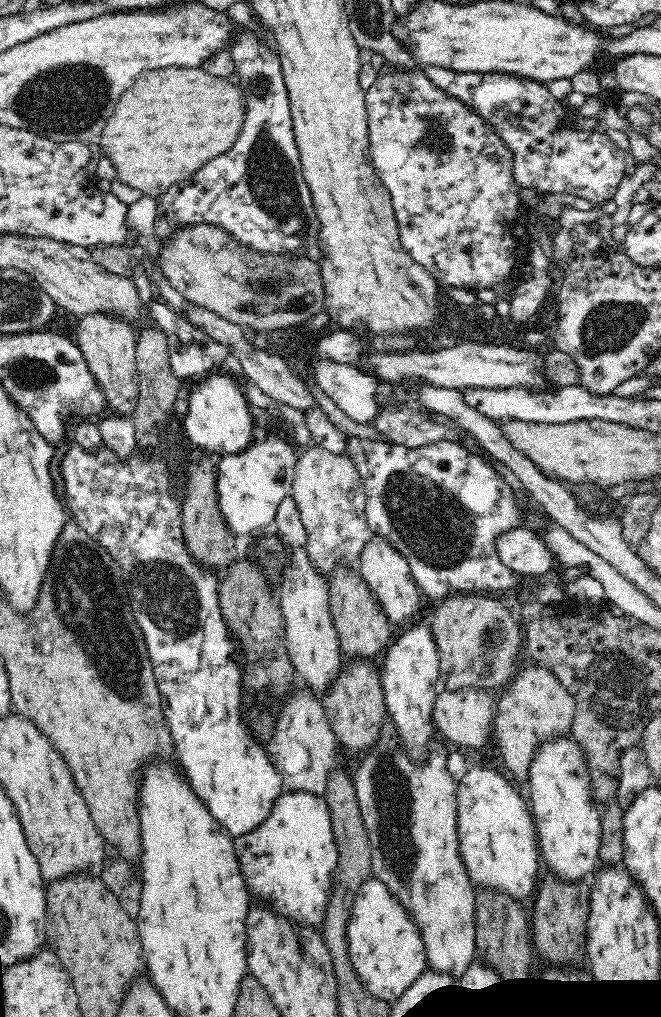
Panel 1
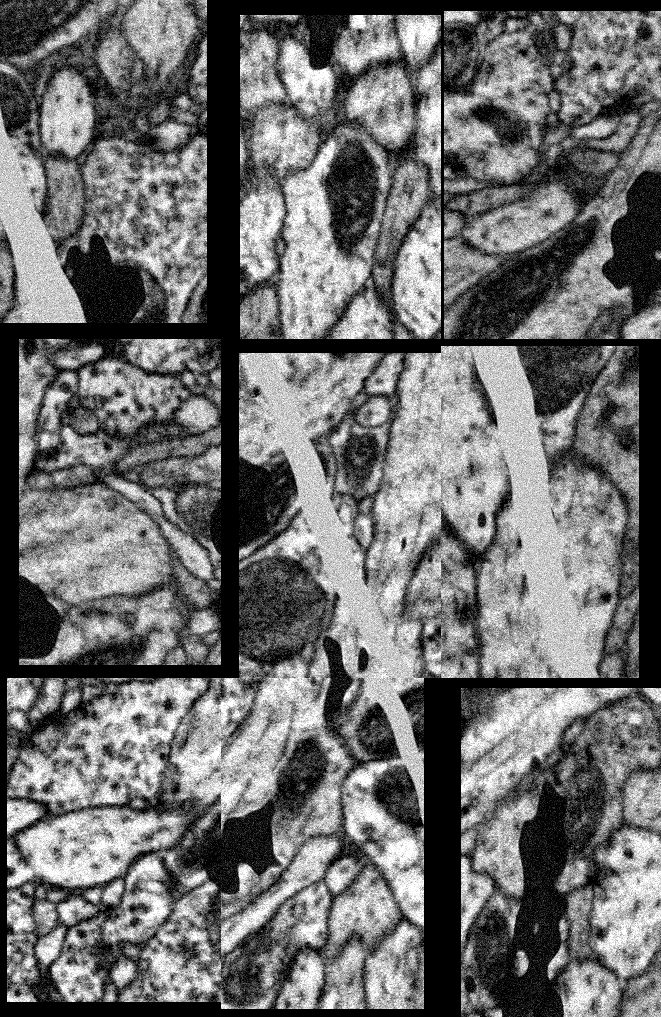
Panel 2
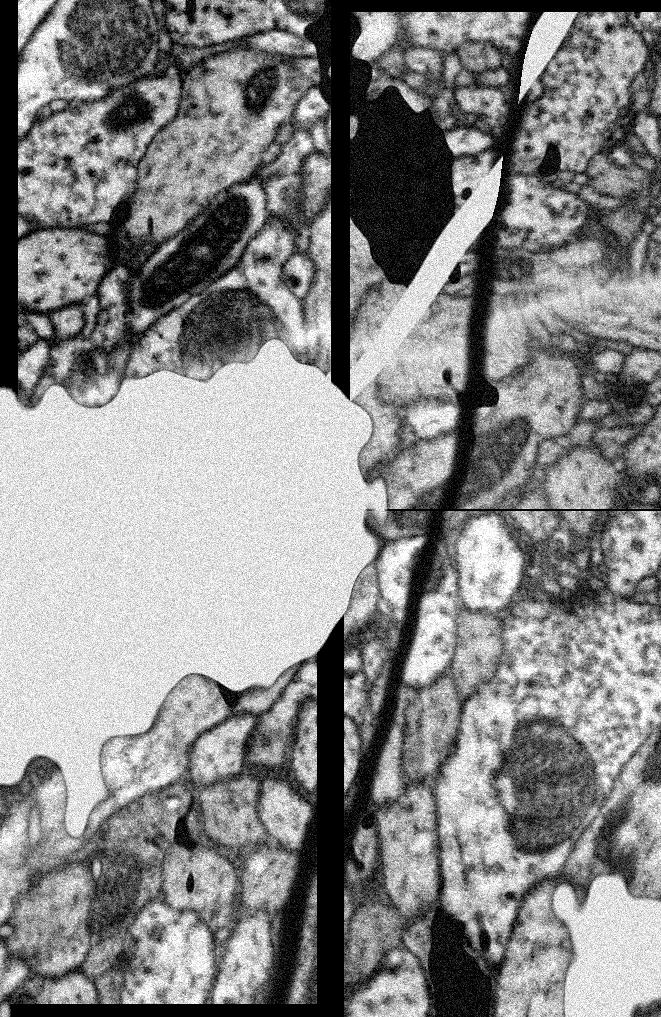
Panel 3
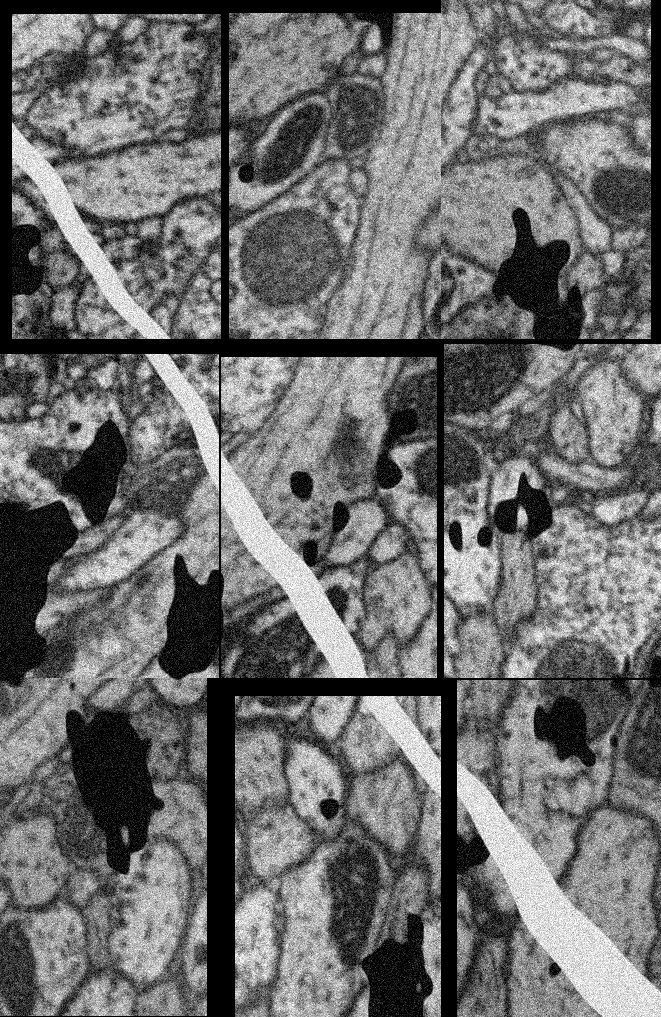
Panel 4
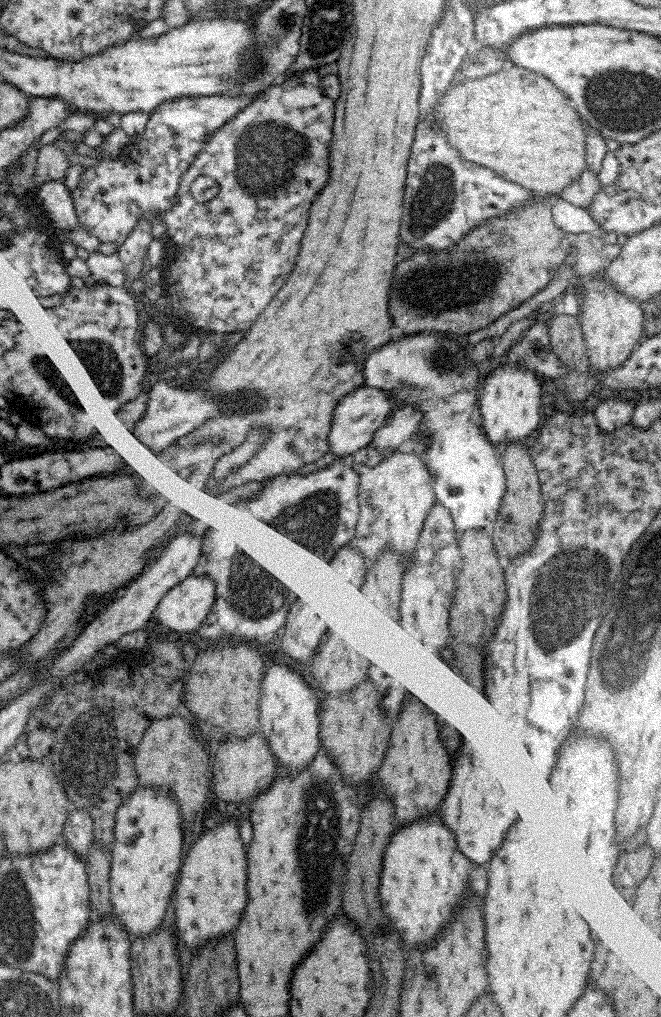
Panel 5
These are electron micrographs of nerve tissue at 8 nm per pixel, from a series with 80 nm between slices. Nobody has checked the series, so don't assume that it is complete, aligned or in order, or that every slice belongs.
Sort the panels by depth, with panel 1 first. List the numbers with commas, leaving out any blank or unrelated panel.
1, 5, 4, 2, 3

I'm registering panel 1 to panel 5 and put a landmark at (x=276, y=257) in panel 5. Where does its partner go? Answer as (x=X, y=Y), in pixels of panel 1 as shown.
(x=425, y=230)

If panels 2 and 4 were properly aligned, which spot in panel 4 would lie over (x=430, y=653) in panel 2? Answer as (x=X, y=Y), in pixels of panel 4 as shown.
(x=427, y=305)

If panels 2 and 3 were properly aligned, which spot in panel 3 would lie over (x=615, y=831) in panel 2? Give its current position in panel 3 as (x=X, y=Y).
(x=150, y=922)

